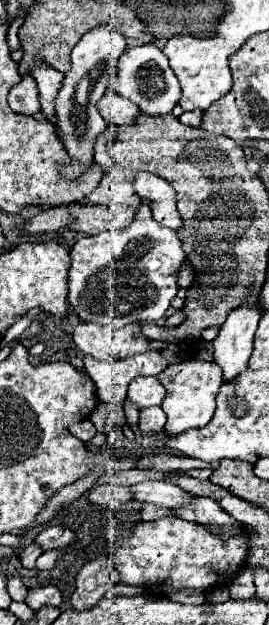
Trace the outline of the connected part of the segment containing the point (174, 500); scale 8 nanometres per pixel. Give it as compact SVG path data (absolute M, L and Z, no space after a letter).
M142 482L132 486L132 494L140 502L150 502L162 508L184 508L192 502L192 496L170 482Z

